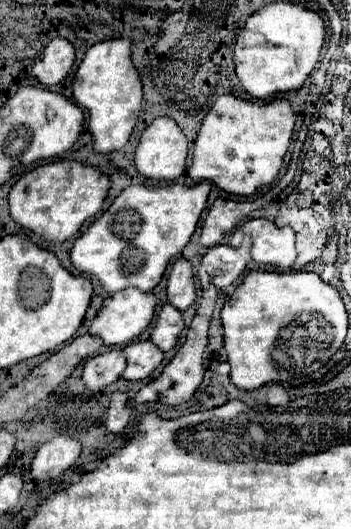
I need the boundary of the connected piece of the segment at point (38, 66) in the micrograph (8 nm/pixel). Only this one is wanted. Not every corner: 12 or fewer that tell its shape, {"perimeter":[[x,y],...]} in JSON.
{"perimeter":[[51,40],[35,60],[43,86],[57,86],[75,64],[75,48]]}

